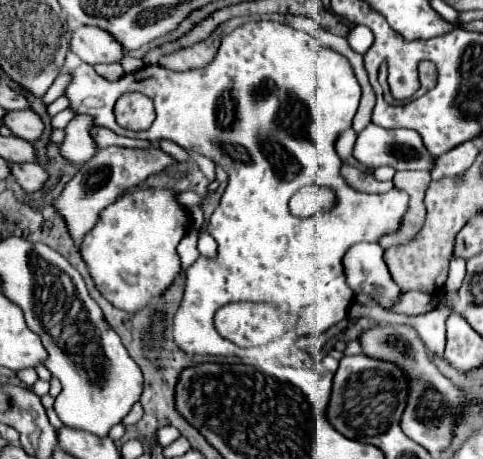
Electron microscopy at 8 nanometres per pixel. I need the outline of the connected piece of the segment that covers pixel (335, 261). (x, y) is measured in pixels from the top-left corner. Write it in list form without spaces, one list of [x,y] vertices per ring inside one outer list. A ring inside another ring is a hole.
[[[253,21],[237,27],[221,41],[221,47],[209,67],[175,73],[163,69],[161,65],[145,65],[139,71],[129,73],[129,91],[139,91],[153,101],[157,113],[153,125],[145,131],[123,129],[115,121],[115,101],[105,101],[97,113],[79,113],[67,125],[67,135],[61,143],[63,157],[67,157],[73,165],[83,165],[89,161],[99,151],[91,135],[91,129],[97,123],[125,137],[145,141],[171,139],[185,149],[207,155],[229,175],[229,203],[219,203],[207,223],[207,231],[217,241],[217,255],[213,259],[199,257],[185,271],[185,293],[181,307],[173,317],[173,341],[177,343],[179,351],[187,355],[243,357],[243,349],[221,337],[213,325],[215,311],[233,301],[269,301],[285,311],[291,311],[297,317],[297,329],[293,329],[297,337],[321,335],[329,327],[343,321],[355,295],[345,281],[341,263],[343,255],[359,241],[379,241],[383,235],[395,233],[401,227],[409,203],[409,195],[403,189],[395,187],[389,193],[369,195],[355,191],[341,177],[341,159],[335,151],[335,141],[351,127],[361,95],[349,61],[335,51],[321,49],[319,41],[305,31],[297,31],[275,21]],[[307,185],[329,187],[335,193],[335,205],[329,211],[317,211],[311,217],[291,215],[289,199],[297,193],[297,189]]]

